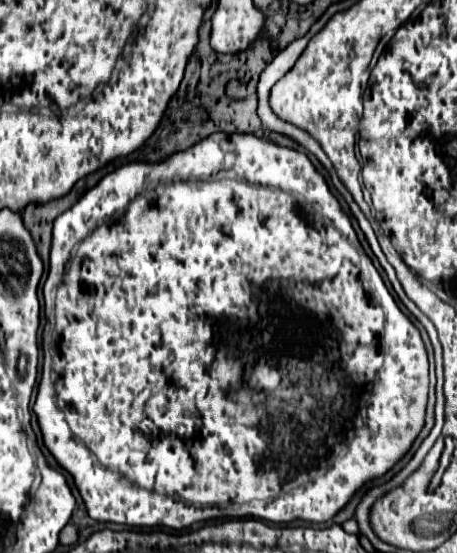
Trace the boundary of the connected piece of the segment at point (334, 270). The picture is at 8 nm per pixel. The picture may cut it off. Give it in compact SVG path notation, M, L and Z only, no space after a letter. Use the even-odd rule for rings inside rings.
M215 133L199 141L191 149L167 157L161 163L127 163L103 177L69 211L55 219L49 257L51 265L43 287L47 319L43 329L43 345L57 341L61 359L53 365L57 373L55 389L51 389L51 365L43 365L33 413L37 415L45 447L55 457L59 467L73 475L75 487L79 489L87 513L95 521L131 527L161 525L177 531L191 527L191 523L219 517L255 517L273 523L323 523L333 519L365 483L379 479L389 469L393 469L393 465L403 459L403 455L409 451L411 443L425 425L429 367L427 351L421 341L419 329L399 309L379 272L362 248L349 217L329 191L323 175L317 173L309 157L301 151L279 147L251 133ZM219 175L227 175L237 181L223 179ZM162 181L163 185L154 187ZM377 355L383 357L383 363L379 367Z

